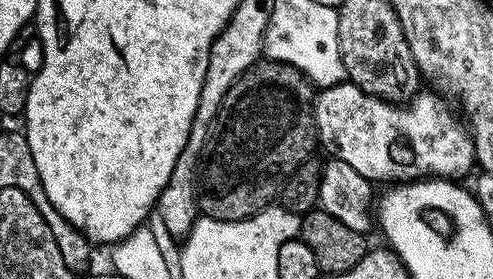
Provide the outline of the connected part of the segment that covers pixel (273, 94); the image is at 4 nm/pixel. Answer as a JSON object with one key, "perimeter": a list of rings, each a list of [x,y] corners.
{"perimeter":[[[261,58],[238,77],[210,122],[206,142],[197,161],[196,206],[201,216],[210,216],[212,220],[245,220],[278,199],[285,179],[295,174],[301,163],[314,155],[313,148],[317,144],[311,111],[314,99],[314,85],[306,76],[298,68],[281,64],[278,60]]]}

